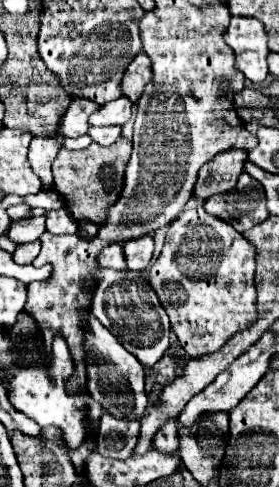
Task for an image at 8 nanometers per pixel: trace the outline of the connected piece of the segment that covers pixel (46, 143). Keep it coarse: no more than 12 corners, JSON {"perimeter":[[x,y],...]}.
{"perimeter":[[33,137],[29,163],[47,189],[53,189],[51,163],[61,141]]}

